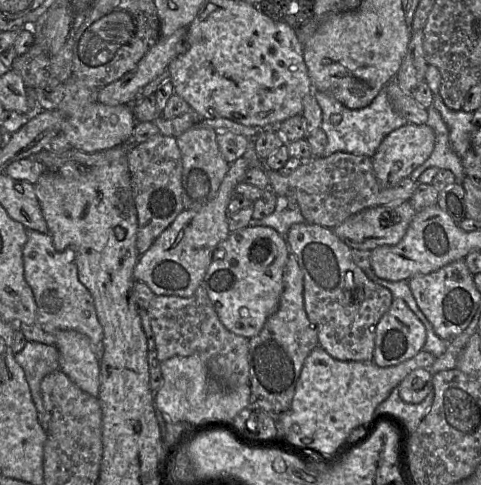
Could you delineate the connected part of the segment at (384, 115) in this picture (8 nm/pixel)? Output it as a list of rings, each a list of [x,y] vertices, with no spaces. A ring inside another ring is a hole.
[[[386,86],[368,106],[361,109],[347,108],[323,92],[314,91],[314,97],[322,110],[321,128],[327,135],[327,145],[321,157],[328,157],[335,152],[372,157],[389,133],[408,123],[405,118],[392,109]]]

